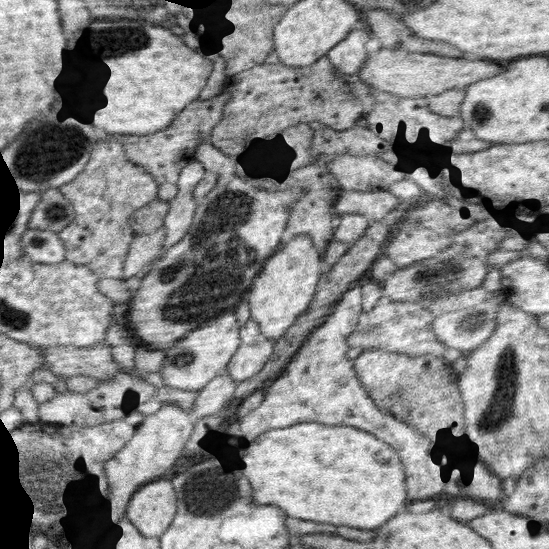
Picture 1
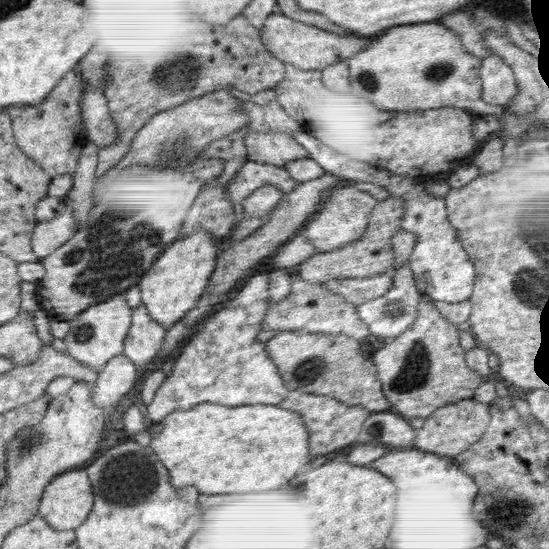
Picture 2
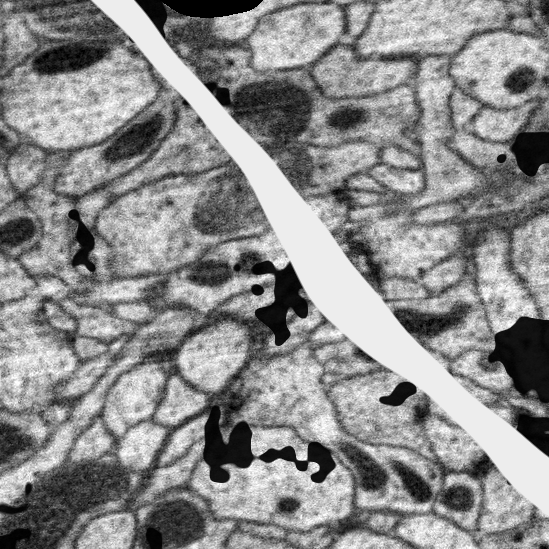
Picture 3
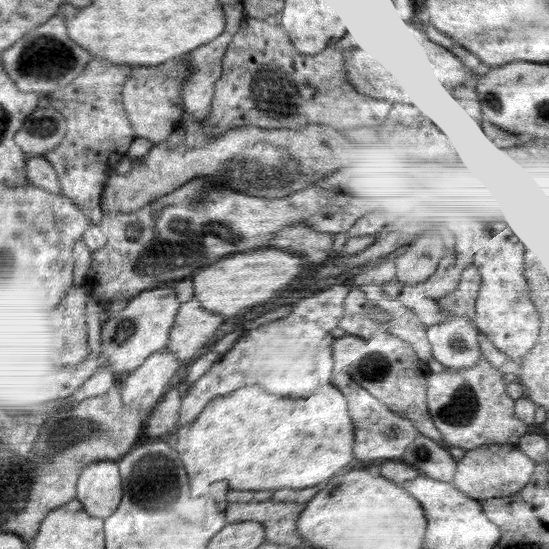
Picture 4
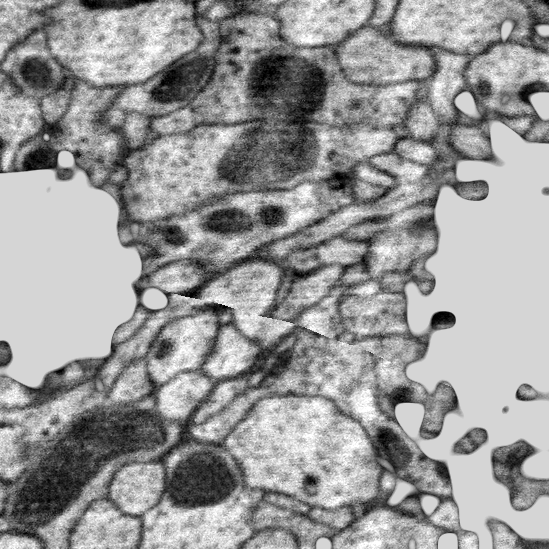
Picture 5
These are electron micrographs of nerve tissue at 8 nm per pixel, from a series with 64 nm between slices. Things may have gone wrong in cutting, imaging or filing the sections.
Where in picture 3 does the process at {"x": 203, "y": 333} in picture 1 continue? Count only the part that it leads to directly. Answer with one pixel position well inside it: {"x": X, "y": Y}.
{"x": 135, "y": 397}

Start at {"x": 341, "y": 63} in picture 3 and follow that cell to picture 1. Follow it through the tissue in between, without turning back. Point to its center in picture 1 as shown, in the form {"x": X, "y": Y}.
{"x": 406, "y": 73}

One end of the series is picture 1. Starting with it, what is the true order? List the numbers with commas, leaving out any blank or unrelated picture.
1, 2, 4, 5, 3

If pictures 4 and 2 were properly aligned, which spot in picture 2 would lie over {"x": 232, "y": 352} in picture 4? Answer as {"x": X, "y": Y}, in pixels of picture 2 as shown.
{"x": 176, "y": 371}

